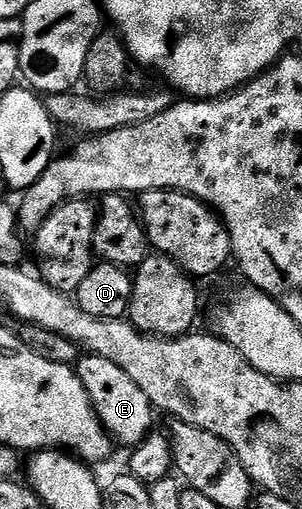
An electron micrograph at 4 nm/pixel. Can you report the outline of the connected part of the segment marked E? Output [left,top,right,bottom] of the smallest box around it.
[77,353,157,448]

